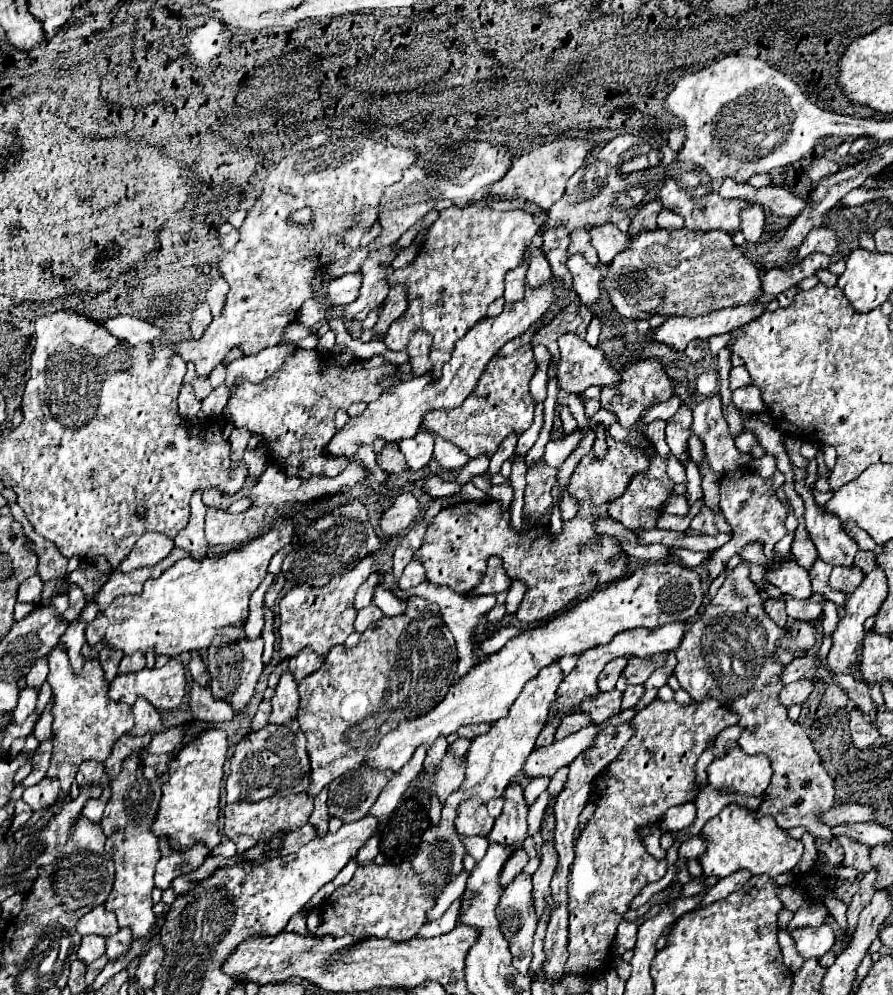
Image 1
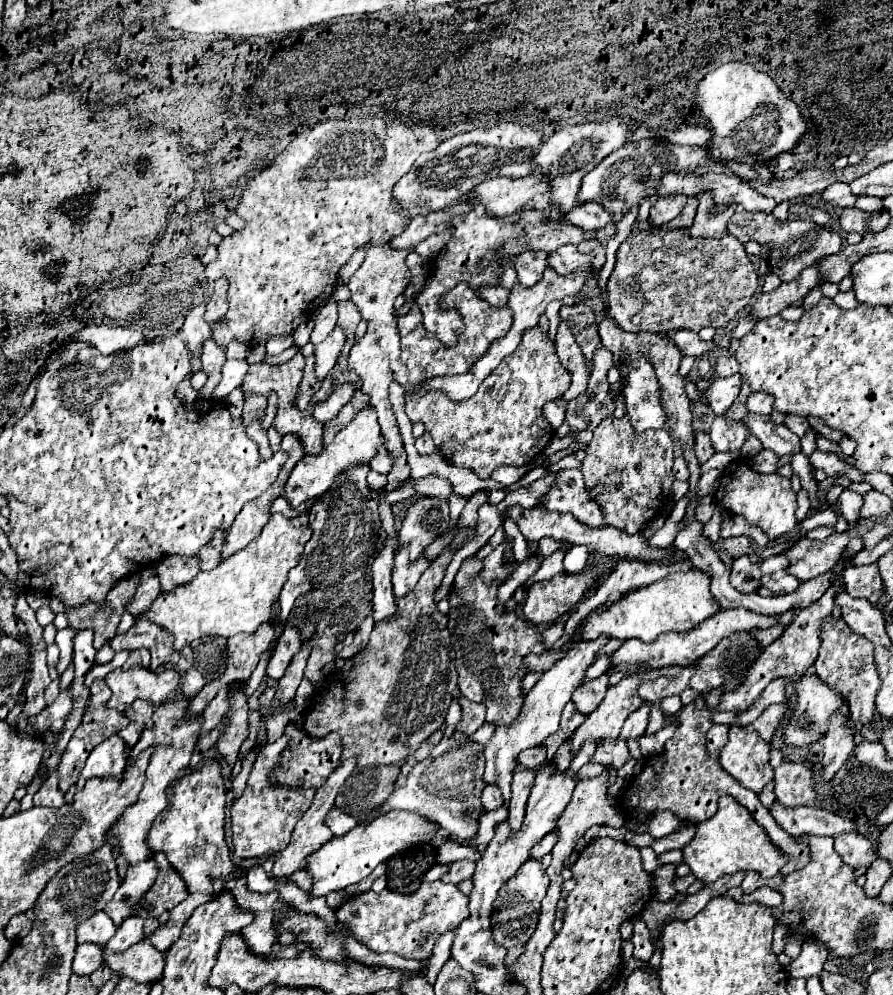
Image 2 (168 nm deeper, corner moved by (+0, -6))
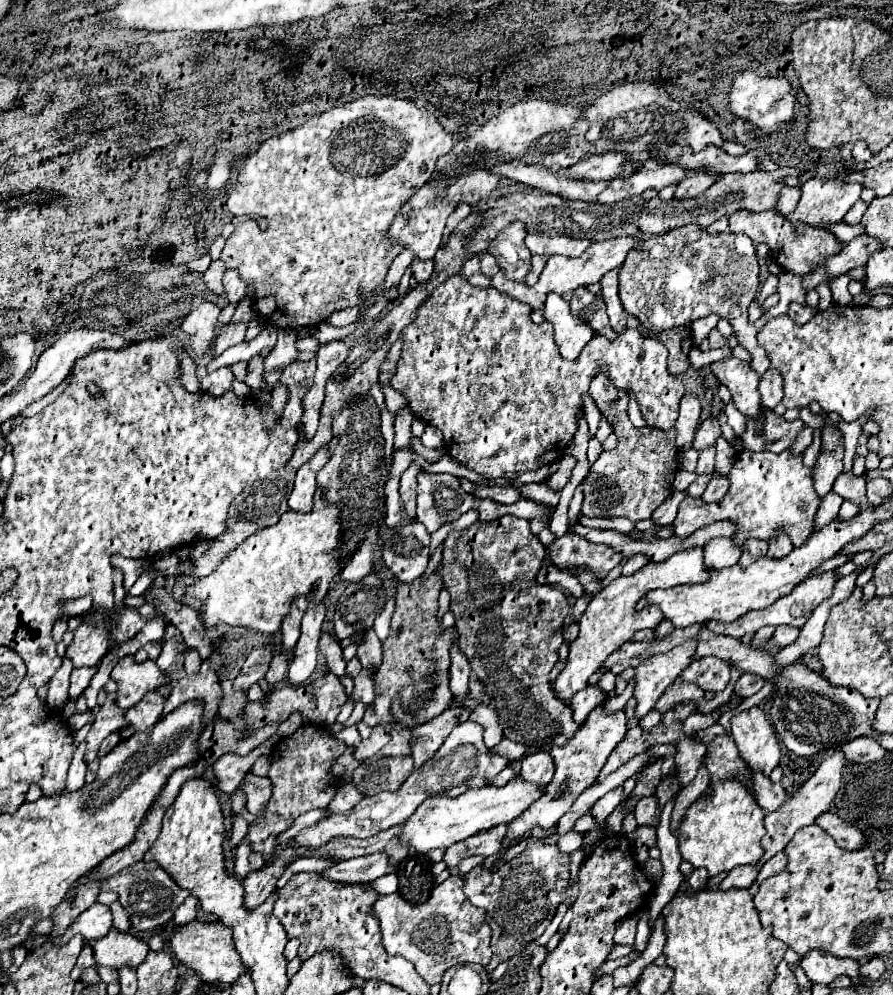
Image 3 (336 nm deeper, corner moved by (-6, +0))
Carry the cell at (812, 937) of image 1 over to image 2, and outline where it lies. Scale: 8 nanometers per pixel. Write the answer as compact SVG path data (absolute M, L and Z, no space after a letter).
M806 940L802 944L800 956L788 966L790 978L812 978L822 972L824 962L828 960L828 950L818 940Z

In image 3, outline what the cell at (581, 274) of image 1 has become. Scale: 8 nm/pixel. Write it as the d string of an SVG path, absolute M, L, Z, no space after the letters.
M528 234L526 238L526 246L530 248L532 254L562 254L562 256L570 256L570 258L578 258L592 242L588 238L570 238L566 234L562 236L534 236Z

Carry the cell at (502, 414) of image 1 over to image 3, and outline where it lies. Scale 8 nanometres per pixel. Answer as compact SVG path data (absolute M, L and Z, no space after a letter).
M456 274L456 276L450 276L444 284L440 284L432 296L428 298L428 302L424 302L424 306L420 306L418 310L418 316L412 324L408 324L404 330L402 330L402 340L404 340L404 346L402 346L402 356L398 360L398 366L396 366L396 374L390 378L390 386L394 390L398 390L408 406L412 408L414 416L420 418L422 422L428 422L432 426L436 426L442 434L444 434L444 446L446 446L446 452L458 460L460 464L464 464L468 470L474 470L486 478L514 478L516 474L522 474L522 472L528 472L528 470L538 470L540 466L546 466L546 464L552 464L556 460L556 450L564 450L568 446L568 442L572 440L574 432L576 432L576 412L582 410L582 400L580 396L584 392L588 392L588 386L590 386L590 380L592 376L598 372L598 370L604 370L608 372L612 384L616 388L630 388L634 394L636 394L636 400L640 404L640 412L642 412L642 418L646 420L648 426L654 426L654 428L662 428L662 430L668 430L676 424L676 418L678 418L678 410L680 410L680 398L684 396L684 384L678 376L672 376L668 374L667 357L668 350L666 346L656 340L656 338L644 338L638 330L624 330L622 334L618 334L618 338L614 342L608 342L604 336L600 334L594 334L594 338L586 344L586 348L580 352L580 356L576 360L564 360L558 352L558 346L554 342L554 334L552 334L552 324L550 322L542 322L542 324L534 324L530 320L530 312L532 308L504 292L498 292L496 288L476 288L472 286L464 276Z

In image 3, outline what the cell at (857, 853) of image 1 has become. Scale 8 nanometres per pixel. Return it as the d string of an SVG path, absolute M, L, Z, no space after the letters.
M834 812L820 814L816 818L816 824L826 828L828 834L832 834L832 838L836 840L836 844L844 850L858 850L858 848L864 848L868 844L868 838L864 836L862 830L858 830L854 824L842 820Z

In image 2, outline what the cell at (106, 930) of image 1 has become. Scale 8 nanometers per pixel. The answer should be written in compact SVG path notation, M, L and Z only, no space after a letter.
M96 912L92 918L80 922L76 926L76 940L78 944L84 942L92 942L92 944L106 944L116 932L114 922L104 914L104 912Z

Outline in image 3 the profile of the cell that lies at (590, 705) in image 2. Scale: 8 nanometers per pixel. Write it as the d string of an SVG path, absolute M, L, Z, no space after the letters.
M592 684L592 686L586 686L584 690L580 690L572 702L568 704L574 712L574 720L576 722L584 722L588 718L588 714L606 700L606 694L598 690L598 684Z

